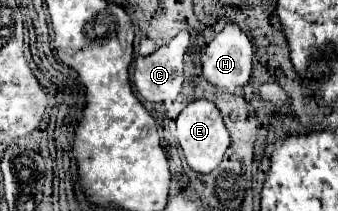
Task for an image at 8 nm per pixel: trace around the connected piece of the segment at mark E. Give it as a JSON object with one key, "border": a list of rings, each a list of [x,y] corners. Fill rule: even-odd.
{"border":[[[205,97],[191,101],[179,113],[179,117],[177,117],[177,139],[179,139],[179,145],[183,149],[185,161],[197,173],[213,171],[221,163],[223,153],[231,143],[229,131],[227,131],[225,123],[223,123],[223,113],[217,109],[217,105],[213,101],[209,101]]]}

